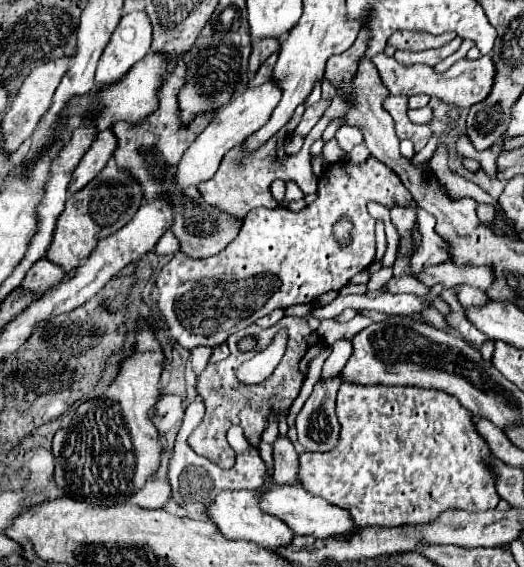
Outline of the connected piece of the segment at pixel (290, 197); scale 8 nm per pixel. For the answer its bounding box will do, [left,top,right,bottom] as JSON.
[279,182,303,207]

